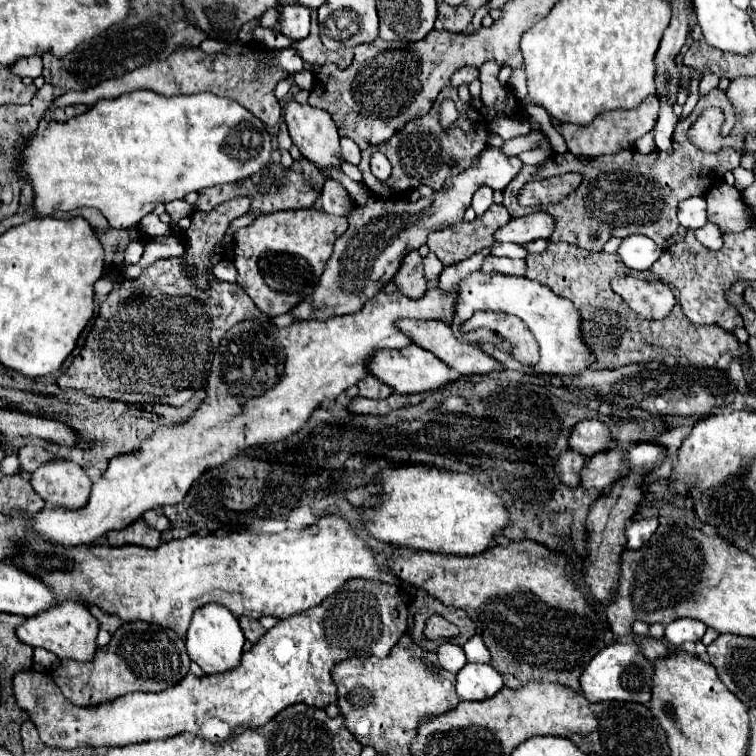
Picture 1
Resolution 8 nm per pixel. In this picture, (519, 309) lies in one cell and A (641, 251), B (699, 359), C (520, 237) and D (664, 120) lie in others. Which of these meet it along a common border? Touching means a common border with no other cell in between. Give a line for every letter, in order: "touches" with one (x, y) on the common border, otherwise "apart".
A: apart
B: touches (574, 308)
C: apart
D: apart

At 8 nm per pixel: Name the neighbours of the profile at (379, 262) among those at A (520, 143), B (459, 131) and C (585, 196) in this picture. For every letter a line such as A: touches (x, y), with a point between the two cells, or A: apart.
A: touches (506, 154)
B: touches (388, 198)
C: touches (513, 176)

